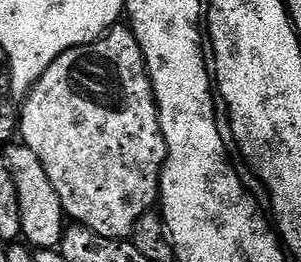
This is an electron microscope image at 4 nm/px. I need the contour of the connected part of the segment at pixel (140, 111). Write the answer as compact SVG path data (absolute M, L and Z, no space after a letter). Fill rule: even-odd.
M118 22L94 44L59 54L24 97L19 111L20 139L35 150L35 158L43 162L43 170L47 170L47 178L51 178L55 194L59 194L66 217L103 238L132 237L135 222L158 203L161 171L167 158L167 142L159 122L153 83L133 29Z

